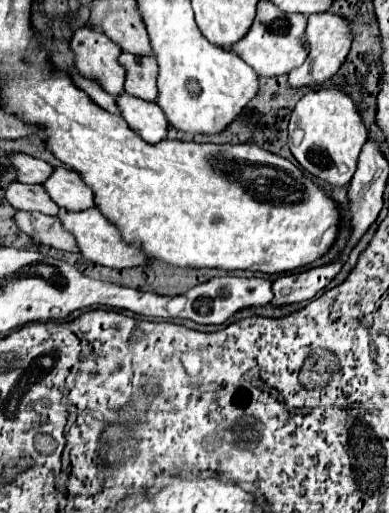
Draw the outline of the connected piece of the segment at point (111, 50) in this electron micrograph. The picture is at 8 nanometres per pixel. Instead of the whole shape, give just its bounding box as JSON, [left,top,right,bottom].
[72,27,126,97]

